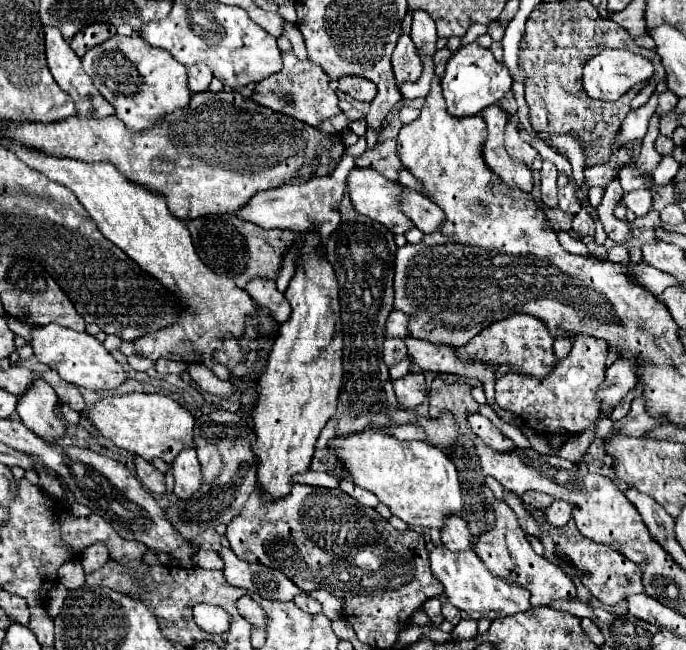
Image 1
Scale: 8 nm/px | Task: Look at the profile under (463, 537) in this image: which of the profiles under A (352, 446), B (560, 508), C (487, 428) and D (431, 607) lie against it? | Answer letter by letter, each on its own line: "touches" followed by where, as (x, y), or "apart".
A: touches (449, 515)
B: apart
C: apart
D: apart

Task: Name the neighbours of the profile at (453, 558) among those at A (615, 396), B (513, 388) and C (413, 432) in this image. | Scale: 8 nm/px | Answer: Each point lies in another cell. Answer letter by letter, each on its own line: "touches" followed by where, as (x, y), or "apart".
A: apart
B: apart
C: apart

